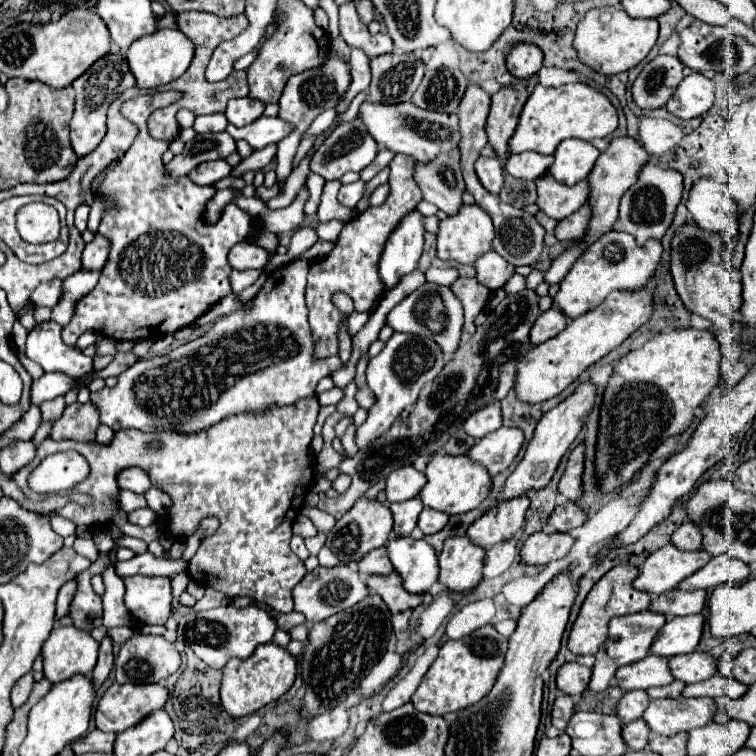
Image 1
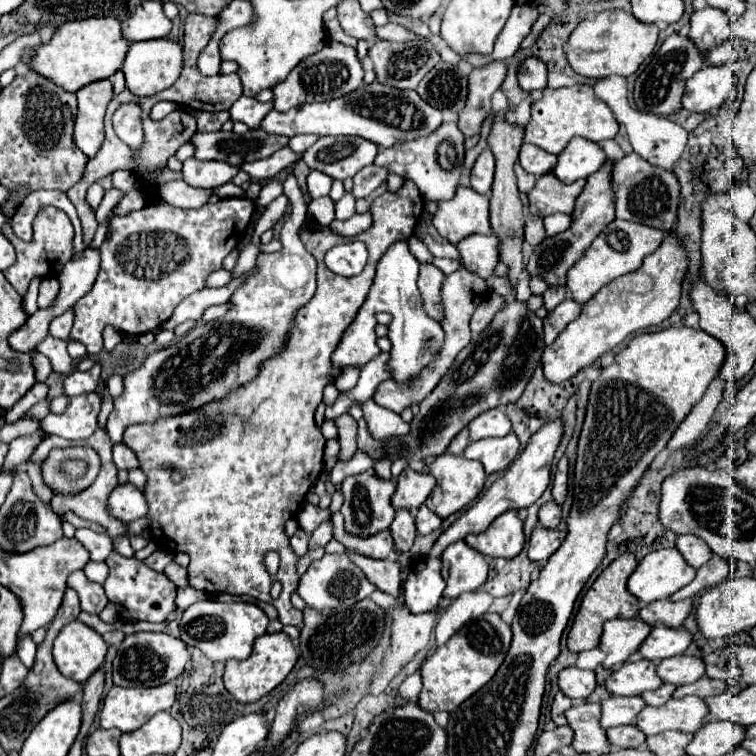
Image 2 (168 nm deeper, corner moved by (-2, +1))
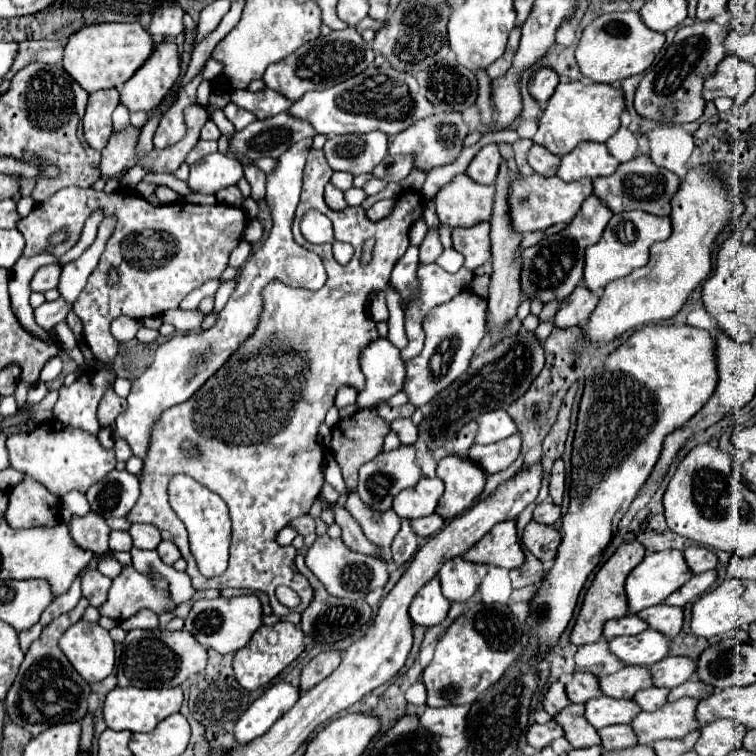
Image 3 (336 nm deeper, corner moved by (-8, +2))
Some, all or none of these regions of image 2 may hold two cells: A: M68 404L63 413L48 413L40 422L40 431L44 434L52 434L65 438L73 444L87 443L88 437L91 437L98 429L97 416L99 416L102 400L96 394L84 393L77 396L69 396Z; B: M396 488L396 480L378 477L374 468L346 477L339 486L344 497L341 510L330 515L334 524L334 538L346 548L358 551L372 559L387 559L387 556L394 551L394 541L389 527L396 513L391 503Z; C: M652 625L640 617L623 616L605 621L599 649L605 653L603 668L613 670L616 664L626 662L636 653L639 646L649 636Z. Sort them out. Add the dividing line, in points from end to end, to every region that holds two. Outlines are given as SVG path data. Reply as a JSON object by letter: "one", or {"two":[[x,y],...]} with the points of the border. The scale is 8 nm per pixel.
{"A":"one","B":{"two":[[341,510],[345,527],[355,534],[367,535],[384,528],[388,530]]},"C":"one"}

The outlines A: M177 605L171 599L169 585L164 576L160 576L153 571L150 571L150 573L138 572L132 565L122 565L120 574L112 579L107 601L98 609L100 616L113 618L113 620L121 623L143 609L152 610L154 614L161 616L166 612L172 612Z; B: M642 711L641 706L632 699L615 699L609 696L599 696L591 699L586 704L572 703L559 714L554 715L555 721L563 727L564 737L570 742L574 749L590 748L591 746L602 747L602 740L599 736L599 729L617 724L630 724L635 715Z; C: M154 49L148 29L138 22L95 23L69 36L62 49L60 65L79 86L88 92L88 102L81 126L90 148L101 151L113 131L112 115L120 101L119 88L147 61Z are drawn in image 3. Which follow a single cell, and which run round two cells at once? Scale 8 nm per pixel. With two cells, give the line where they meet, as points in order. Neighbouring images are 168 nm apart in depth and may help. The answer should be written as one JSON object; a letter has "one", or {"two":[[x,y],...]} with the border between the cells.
{"A":"one","B":{"two":[[586,704],[583,716],[598,731]]},"C":{"two":[[118,89],[108,87],[88,93]]}}

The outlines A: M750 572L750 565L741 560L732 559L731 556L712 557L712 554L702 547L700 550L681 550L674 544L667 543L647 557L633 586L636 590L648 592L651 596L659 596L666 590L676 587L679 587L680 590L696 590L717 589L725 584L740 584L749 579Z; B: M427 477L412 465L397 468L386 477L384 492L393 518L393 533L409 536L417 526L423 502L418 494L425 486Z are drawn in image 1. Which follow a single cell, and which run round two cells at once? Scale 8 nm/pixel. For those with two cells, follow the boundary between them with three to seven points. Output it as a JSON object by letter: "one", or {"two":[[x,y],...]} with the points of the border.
{"A":{"two":[[712,557],[705,565],[685,577],[678,586]]},"B":{"two":[[417,497],[410,497],[404,501],[390,503]]}}

